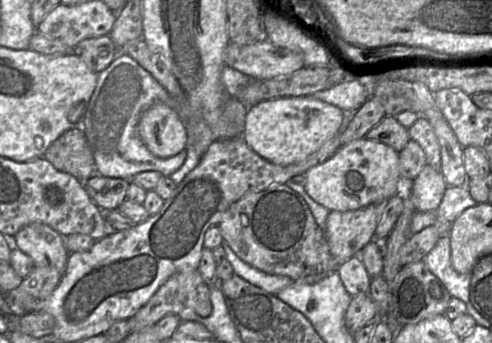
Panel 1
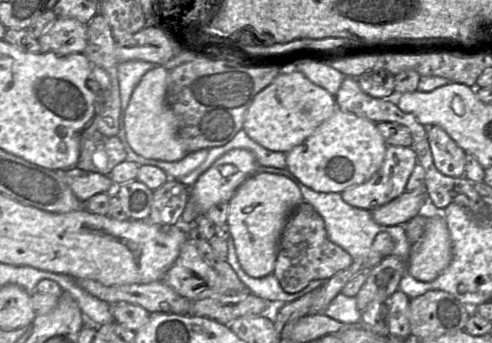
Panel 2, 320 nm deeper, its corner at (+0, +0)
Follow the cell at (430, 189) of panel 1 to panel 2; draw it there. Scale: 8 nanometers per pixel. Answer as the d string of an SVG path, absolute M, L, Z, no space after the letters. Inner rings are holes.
M420 186L413 191L405 191L391 202L371 211L374 221L380 225L393 226L407 223L418 214L428 219L442 212L428 202L425 186Z

